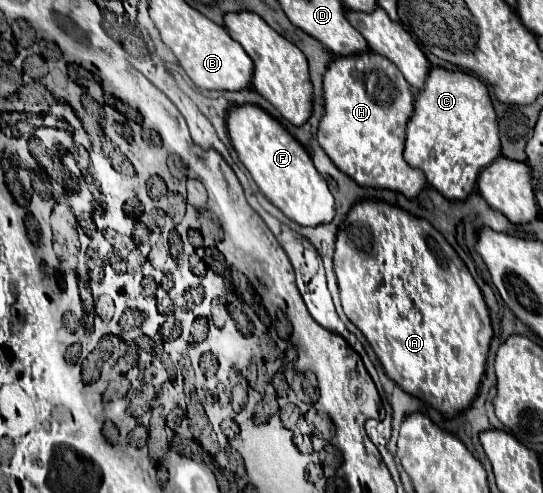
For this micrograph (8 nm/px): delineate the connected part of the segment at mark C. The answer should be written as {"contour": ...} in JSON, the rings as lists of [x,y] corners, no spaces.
{"contour":[[[432,67],[408,121],[404,159],[422,169],[428,183],[446,199],[466,199],[476,187],[480,169],[496,157],[500,157],[500,137],[486,85],[464,71]]]}

